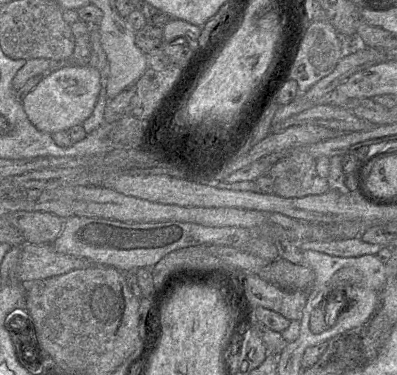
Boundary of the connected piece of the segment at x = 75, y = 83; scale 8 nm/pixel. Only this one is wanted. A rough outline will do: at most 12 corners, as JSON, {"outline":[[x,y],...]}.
{"outline":[[68,65],[22,100],[52,134],[82,125],[102,88],[100,72]]}

